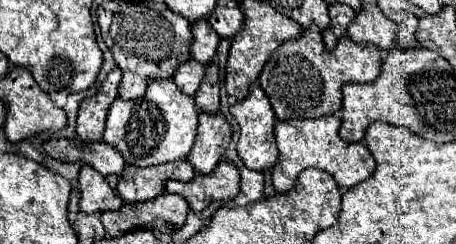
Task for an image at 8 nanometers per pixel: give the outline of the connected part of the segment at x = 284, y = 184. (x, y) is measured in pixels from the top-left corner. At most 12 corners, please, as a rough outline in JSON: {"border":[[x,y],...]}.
{"border":[[337,116],[277,122],[277,192],[307,168],[349,190],[373,176],[365,144],[339,138]]}

